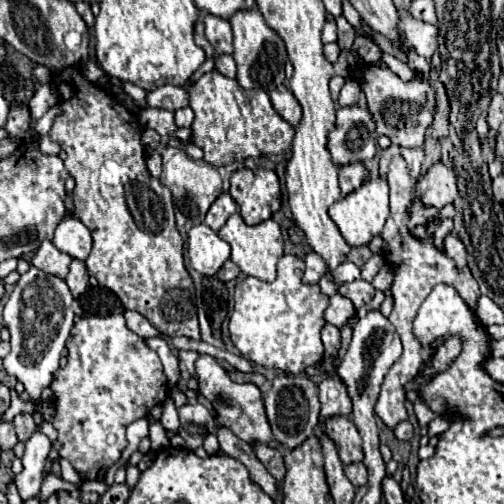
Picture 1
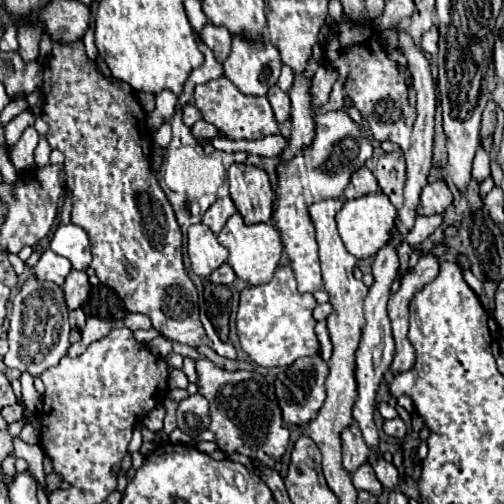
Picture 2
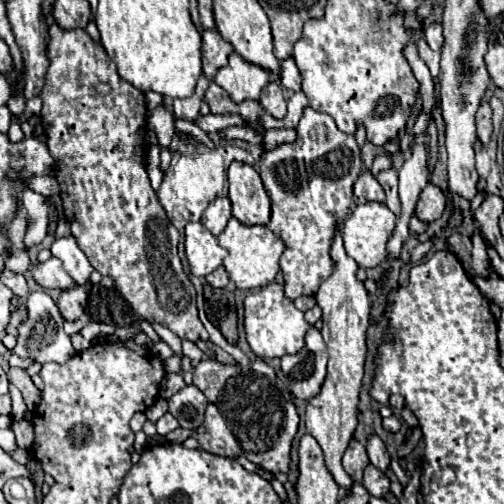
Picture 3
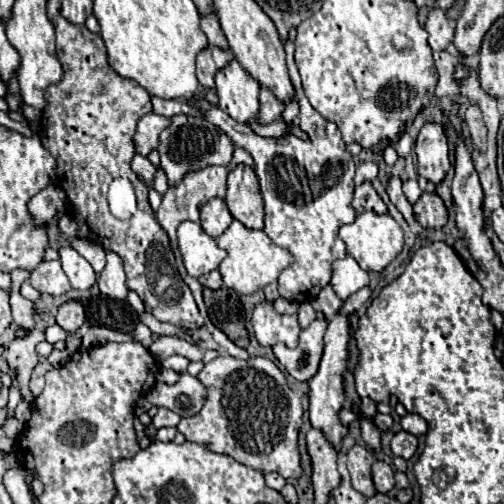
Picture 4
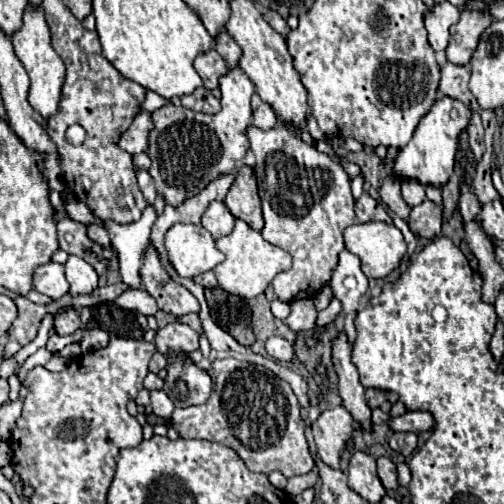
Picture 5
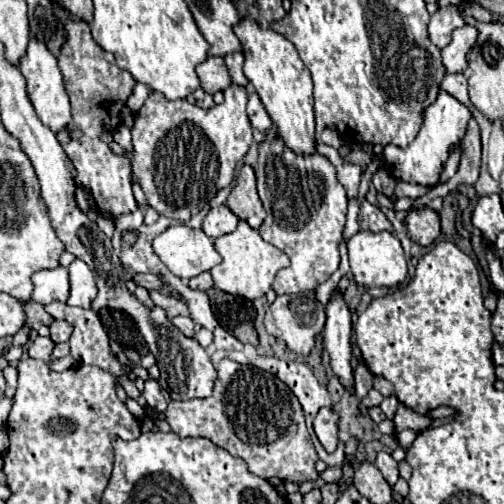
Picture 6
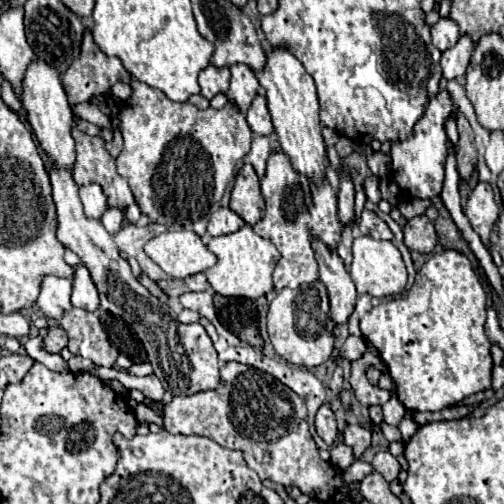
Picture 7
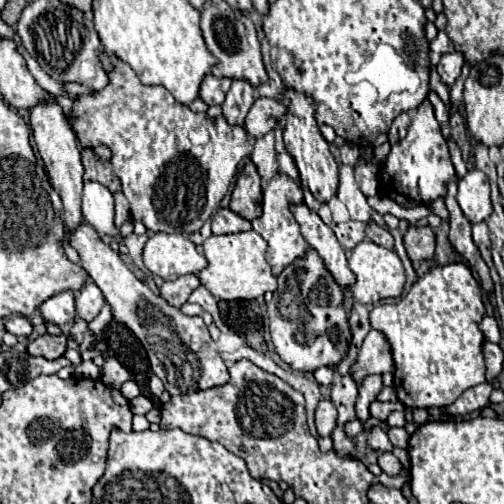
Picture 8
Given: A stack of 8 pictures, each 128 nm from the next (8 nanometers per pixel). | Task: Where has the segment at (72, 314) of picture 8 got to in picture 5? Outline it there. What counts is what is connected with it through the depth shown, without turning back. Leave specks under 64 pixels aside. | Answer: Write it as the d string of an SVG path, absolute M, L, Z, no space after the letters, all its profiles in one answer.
M50 262L42 264L34 272L34 290L50 296L52 300L60 300L64 294L68 294L68 280L64 276L64 266Z

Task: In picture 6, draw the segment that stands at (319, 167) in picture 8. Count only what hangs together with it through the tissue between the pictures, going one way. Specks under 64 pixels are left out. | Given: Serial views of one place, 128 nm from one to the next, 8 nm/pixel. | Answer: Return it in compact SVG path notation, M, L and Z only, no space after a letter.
M244 18L240 24L236 24L234 32L244 46L244 74L256 88L266 112L278 128L278 136L282 138L282 142L296 154L316 154L312 78L308 68L300 60L296 46L278 32L272 32L270 28L260 28L250 18Z

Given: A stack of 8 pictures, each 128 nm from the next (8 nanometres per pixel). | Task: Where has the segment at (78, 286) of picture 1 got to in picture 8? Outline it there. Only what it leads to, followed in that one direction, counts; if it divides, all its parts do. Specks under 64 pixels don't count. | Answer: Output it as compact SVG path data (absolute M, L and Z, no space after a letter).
M44 334L28 344L28 354L42 356L46 360L56 360L56 358L64 356L64 352L66 352L66 336Z

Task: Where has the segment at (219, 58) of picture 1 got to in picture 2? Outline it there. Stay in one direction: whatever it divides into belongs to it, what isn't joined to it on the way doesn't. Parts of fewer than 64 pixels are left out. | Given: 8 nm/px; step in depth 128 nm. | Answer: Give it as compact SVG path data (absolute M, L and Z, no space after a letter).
M202 41L198 43L198 48L202 50L202 54L204 54L204 64L190 74L190 78L188 78L188 82L186 82L186 88L184 88L182 96L180 96L180 104L186 104L186 102L192 98L192 90L194 90L196 84L208 82L208 80L214 80L214 78L220 78L220 76L222 76L222 64L216 62L212 50Z

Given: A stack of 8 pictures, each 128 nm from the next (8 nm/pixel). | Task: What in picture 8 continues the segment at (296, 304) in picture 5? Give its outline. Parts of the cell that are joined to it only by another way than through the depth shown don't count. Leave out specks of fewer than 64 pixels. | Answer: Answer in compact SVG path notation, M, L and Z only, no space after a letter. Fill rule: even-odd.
M308 246L302 258L296 258L278 274L278 290L274 292L274 298L268 304L268 316L274 348L280 354L280 358L292 366L292 370L314 372L322 366L336 368L346 358L352 332L344 312L344 290L326 270L324 260L318 256L314 248ZM290 278L296 278L294 282L300 290L296 298L296 302L300 304L300 312L294 316L286 316L278 310L280 296L284 294L286 288L290 288Z

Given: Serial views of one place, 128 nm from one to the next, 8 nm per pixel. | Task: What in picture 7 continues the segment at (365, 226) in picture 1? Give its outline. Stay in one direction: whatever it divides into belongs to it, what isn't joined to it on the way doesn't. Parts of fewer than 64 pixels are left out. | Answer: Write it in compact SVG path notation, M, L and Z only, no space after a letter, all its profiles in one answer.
M358 236L354 238L352 254L354 254L354 260L350 264L350 274L358 288L358 294L370 294L376 298L384 298L384 296L400 294L406 288L406 280L408 280L406 266L402 262L398 248L392 242L372 240L370 236Z

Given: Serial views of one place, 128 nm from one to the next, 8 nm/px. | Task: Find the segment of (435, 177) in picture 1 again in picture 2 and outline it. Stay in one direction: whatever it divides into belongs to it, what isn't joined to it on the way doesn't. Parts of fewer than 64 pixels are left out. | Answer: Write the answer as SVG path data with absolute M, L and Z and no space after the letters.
M438 180L438 182L432 182L432 184L424 186L424 190L420 194L418 214L420 216L442 214L450 204L452 204L452 192L448 190L446 182Z

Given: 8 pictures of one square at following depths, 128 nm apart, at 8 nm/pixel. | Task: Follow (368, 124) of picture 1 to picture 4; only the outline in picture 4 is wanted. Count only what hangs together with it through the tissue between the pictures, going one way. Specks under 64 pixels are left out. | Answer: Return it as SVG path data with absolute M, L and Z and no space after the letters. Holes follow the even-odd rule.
M286 40L288 72L296 88L302 130L308 134L308 140L300 140L292 134L286 134L282 138L258 136L250 128L250 124L236 124L226 112L210 104L206 98L188 100L188 104L200 110L208 122L220 126L236 146L242 146L252 154L254 170L260 180L260 192L264 198L264 232L276 246L286 248L294 256L294 262L286 270L282 270L278 278L278 292L282 298L300 304L312 302L318 296L318 292L330 282L332 262L346 256L346 246L338 238L338 228L342 224L354 222L356 218L356 212L352 208L352 178L356 166L352 156L346 152L346 144L336 124L324 120L304 96L292 52L292 42ZM302 168L306 170L306 180L302 176Z

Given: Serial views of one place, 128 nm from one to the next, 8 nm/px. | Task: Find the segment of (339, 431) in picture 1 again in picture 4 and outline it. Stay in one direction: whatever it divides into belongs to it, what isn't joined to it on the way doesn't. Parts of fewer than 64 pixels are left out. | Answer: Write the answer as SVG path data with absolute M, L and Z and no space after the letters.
M352 446L348 450L348 472L350 472L350 480L352 480L352 486L364 494L366 498L372 498L376 496L376 488L374 488L374 482L372 482L372 464L376 462L374 454L366 448L366 446Z

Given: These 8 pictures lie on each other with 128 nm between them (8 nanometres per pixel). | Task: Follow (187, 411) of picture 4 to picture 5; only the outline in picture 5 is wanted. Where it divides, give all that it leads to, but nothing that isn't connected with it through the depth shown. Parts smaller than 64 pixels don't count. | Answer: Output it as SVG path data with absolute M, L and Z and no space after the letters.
M166 352L166 370L168 376L164 380L164 392L178 408L204 404L212 390L210 374L198 368L186 352Z

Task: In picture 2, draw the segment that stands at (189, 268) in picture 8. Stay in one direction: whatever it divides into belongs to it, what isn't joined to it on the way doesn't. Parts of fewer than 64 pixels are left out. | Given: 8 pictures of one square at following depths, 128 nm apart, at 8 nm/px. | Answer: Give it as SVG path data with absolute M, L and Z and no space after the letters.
M192 224L188 228L188 258L194 274L210 276L226 262L228 250L216 240L206 224Z

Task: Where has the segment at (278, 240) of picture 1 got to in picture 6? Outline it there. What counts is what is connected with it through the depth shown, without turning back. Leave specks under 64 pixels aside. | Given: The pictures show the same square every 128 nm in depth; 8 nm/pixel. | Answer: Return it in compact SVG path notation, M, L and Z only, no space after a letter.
M244 220L238 224L238 228L234 232L216 238L214 248L222 256L222 264L218 264L210 270L210 274L214 278L214 288L234 294L234 296L242 296L246 300L256 300L256 298L264 296L272 288L276 272L290 264L290 258L282 250L264 242L260 238L258 230L250 228Z

